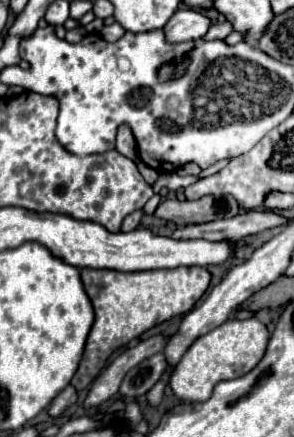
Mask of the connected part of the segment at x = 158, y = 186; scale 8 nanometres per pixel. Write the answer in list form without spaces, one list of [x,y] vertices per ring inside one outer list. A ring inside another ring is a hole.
[[[176,172],[162,174],[165,175],[165,177],[159,177],[152,185],[152,187],[155,188],[155,193],[159,193],[163,187],[167,187],[173,191],[179,190],[179,187],[180,189],[185,189],[199,180],[197,176],[179,176]]]

